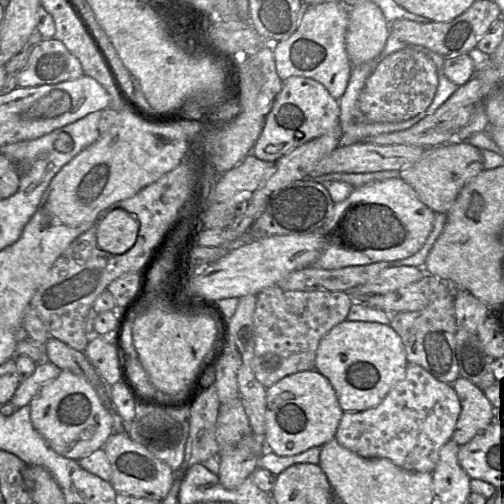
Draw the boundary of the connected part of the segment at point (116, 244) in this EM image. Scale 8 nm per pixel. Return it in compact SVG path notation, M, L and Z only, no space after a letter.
M124 209L109 212L98 224L97 246L99 249L120 255L133 247L139 232L137 216Z

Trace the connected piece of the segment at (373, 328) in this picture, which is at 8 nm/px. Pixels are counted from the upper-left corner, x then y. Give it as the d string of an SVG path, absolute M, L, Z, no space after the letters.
M345 319L320 340L315 369L333 386L344 412L359 412L377 406L406 374L405 346L390 324Z

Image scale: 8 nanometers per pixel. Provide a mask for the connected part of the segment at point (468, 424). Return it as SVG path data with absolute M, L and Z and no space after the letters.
M458 377L451 385L461 405L451 439L463 445L494 422L495 409L483 391L471 381Z

